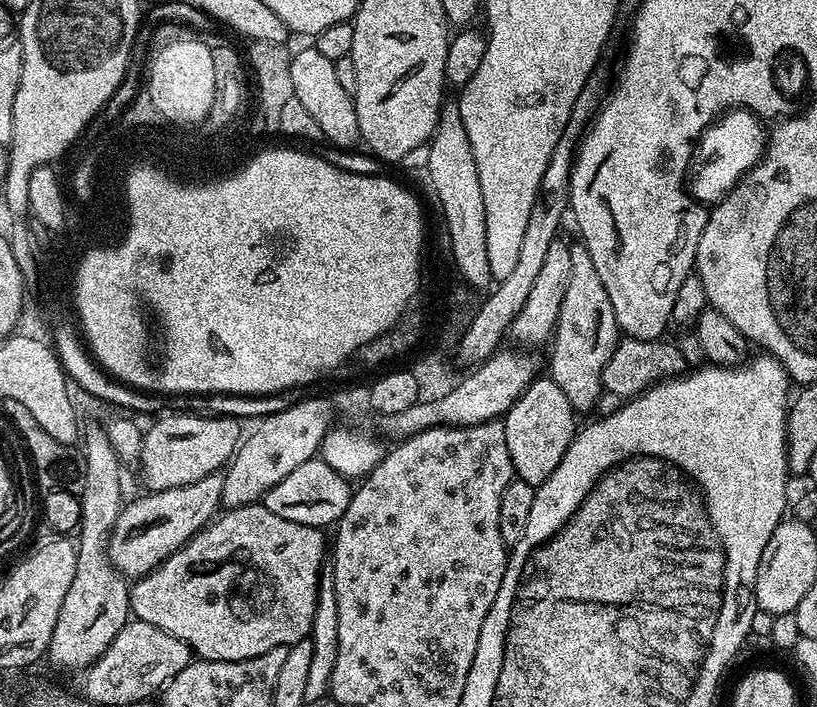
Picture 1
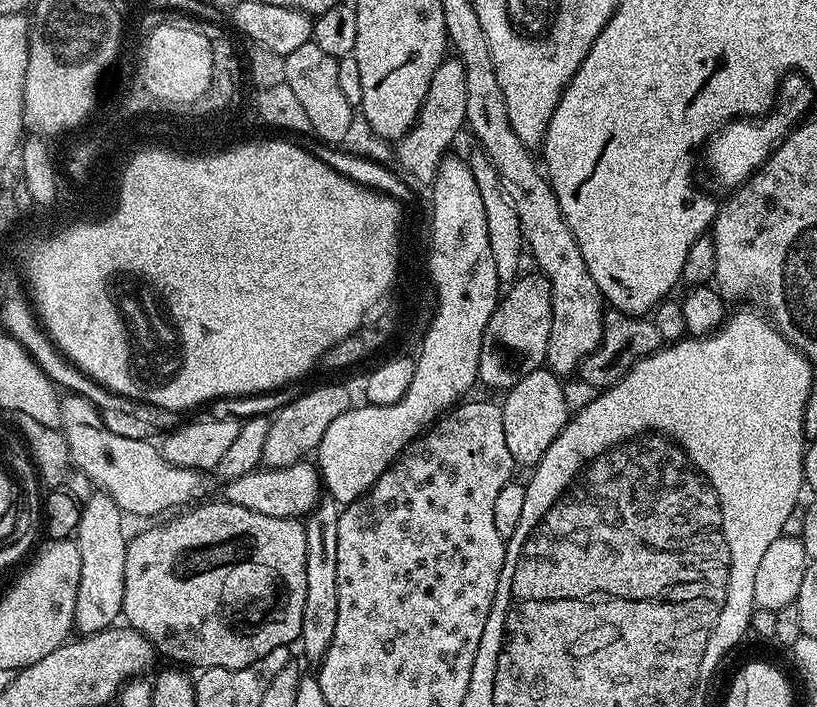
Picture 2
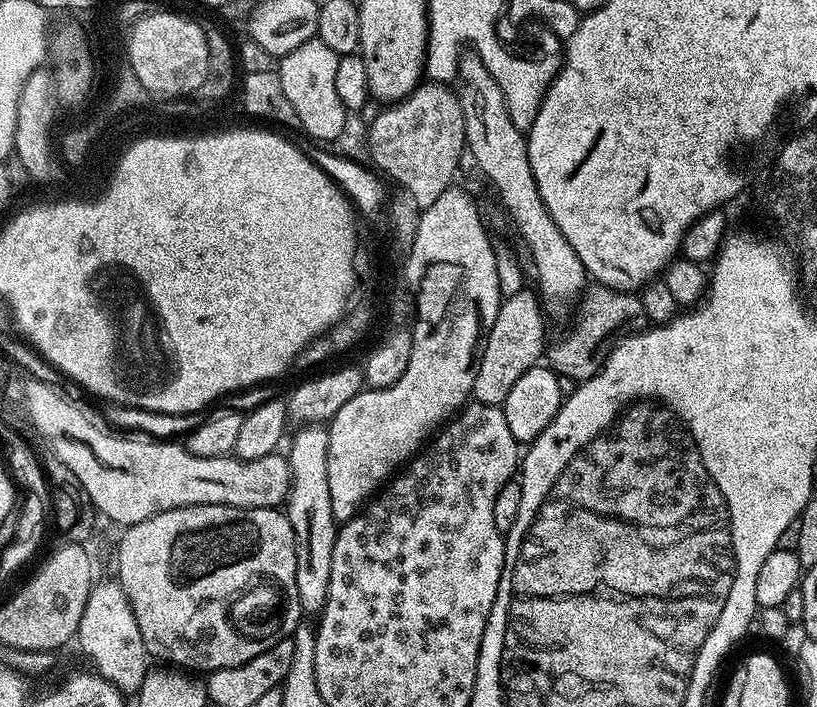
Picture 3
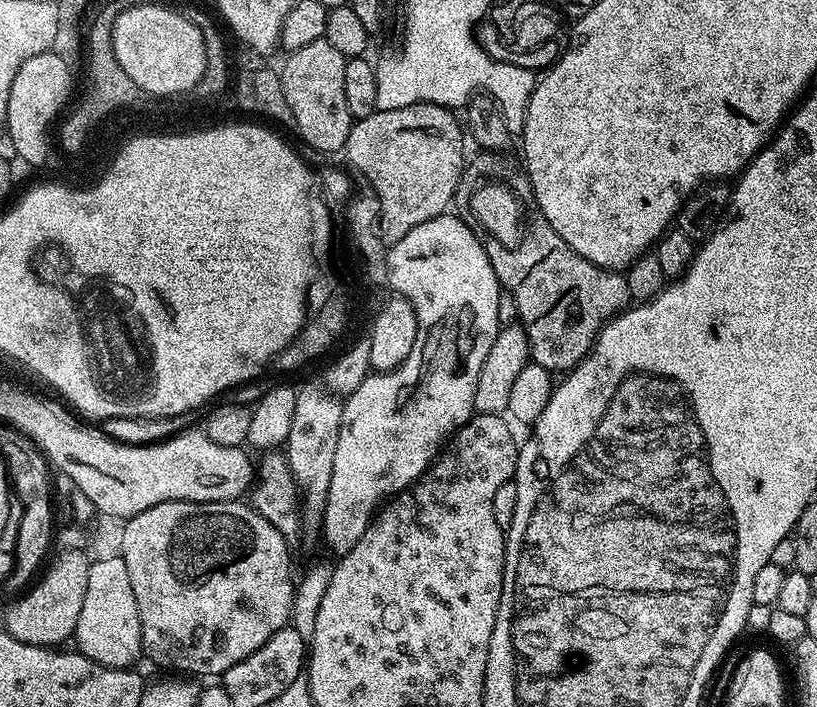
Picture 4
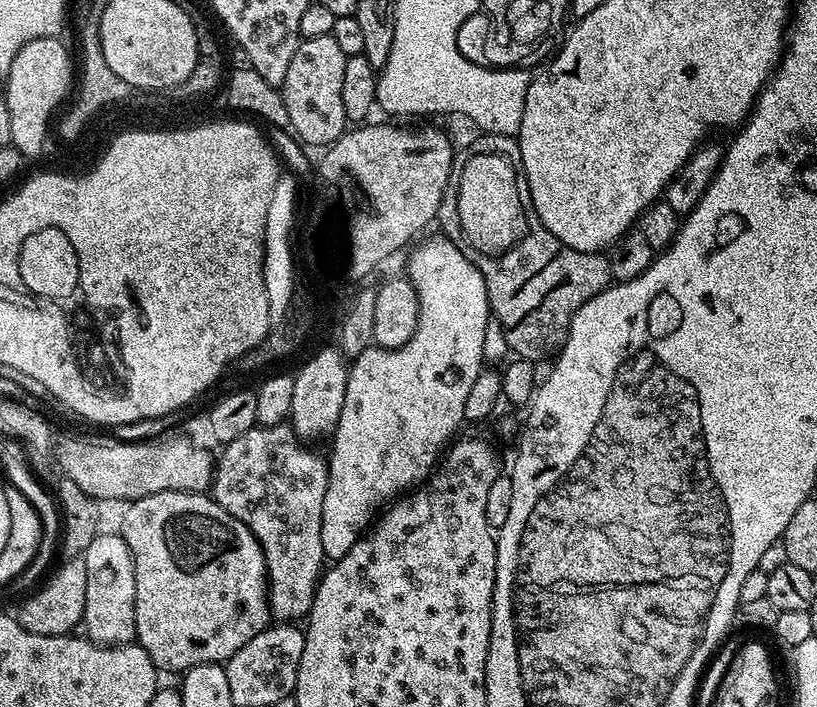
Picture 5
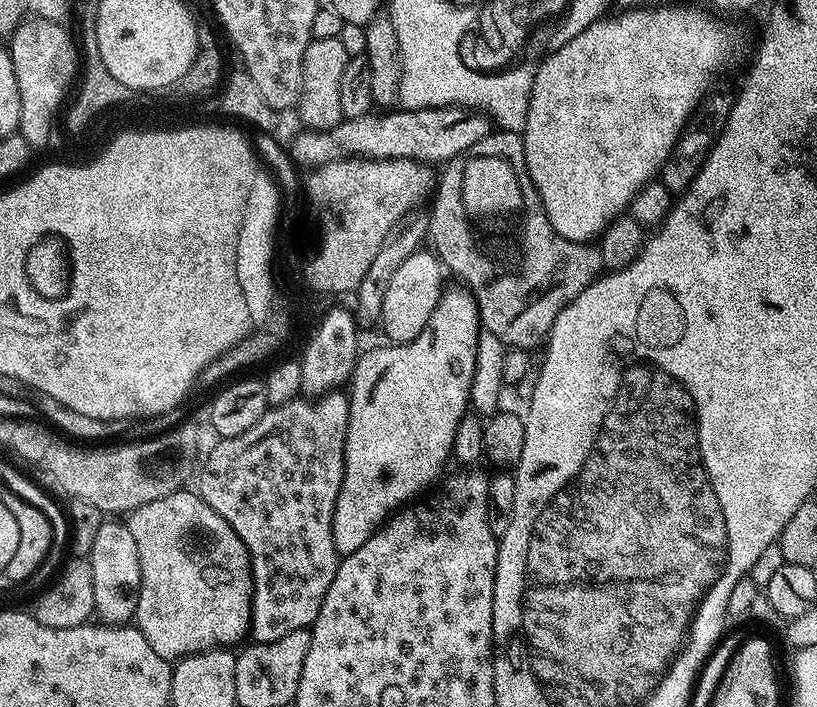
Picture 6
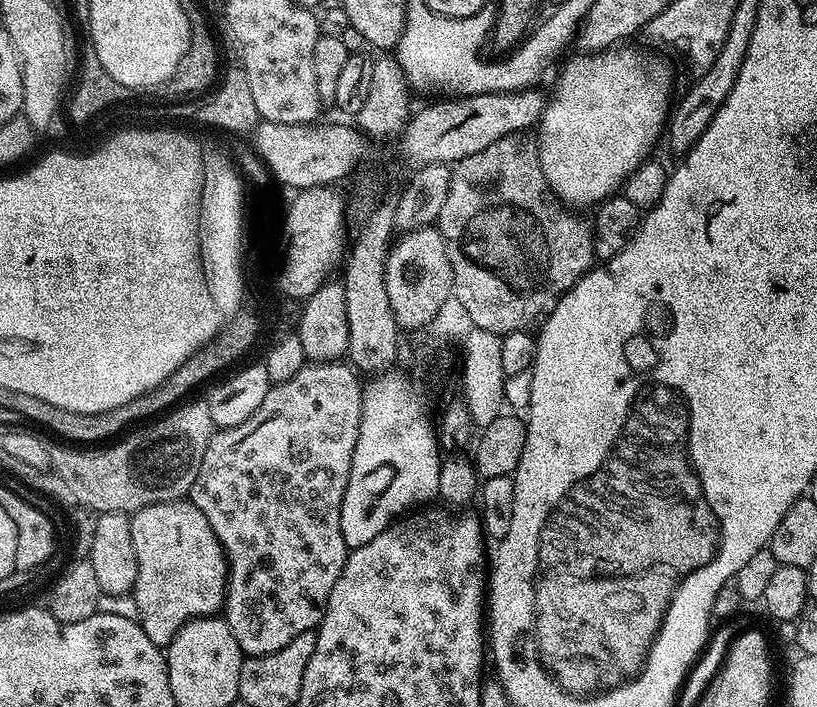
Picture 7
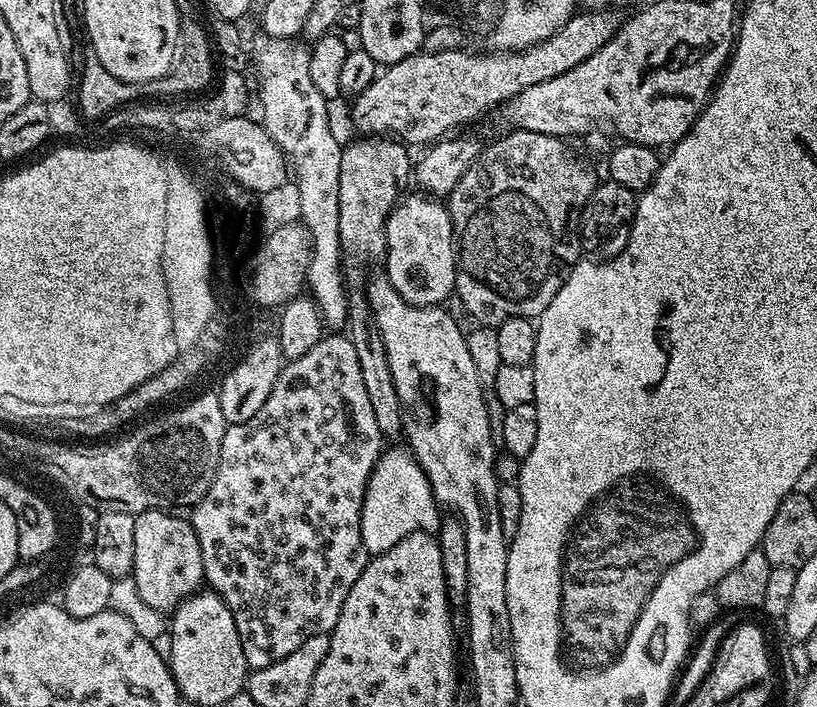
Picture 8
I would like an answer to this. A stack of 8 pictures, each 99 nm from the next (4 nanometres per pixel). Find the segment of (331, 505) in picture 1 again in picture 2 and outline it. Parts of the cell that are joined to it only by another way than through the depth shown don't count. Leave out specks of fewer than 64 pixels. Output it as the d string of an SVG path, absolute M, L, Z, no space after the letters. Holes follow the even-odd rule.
M301 462L285 468L261 466L256 471L223 485L223 499L231 504L270 514L270 518L304 518L322 499L322 481L319 471L311 463Z

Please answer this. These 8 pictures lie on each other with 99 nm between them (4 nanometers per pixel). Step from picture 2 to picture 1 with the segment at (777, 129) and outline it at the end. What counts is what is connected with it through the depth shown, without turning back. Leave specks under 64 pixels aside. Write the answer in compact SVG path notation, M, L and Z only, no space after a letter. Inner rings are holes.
M731 109L713 121L711 127L697 141L693 149L692 161L689 164L690 175L687 177L686 184L689 195L693 199L703 204L719 203L739 183L741 177L760 160L766 147L767 135L766 130L764 132L760 126L759 120L761 119L755 113L747 109Z

